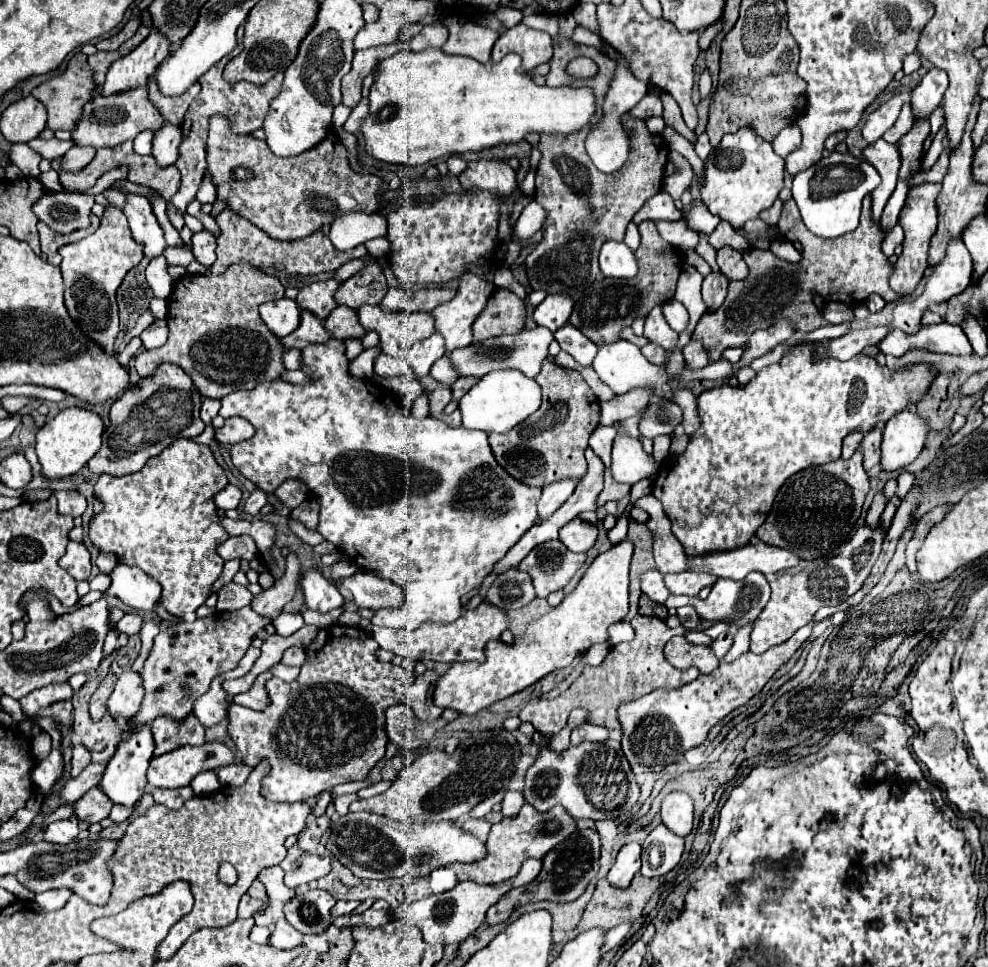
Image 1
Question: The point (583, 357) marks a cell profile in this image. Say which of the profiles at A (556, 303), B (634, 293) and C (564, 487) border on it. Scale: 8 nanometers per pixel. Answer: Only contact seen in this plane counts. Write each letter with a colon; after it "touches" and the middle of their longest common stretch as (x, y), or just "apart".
A: touches (560, 327)
B: touches (583, 334)
C: apart

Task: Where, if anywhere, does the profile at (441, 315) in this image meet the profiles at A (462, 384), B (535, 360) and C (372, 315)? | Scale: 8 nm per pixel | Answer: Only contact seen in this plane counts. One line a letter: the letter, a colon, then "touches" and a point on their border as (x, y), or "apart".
A: apart
B: touches (459, 347)
C: touches (433, 321)

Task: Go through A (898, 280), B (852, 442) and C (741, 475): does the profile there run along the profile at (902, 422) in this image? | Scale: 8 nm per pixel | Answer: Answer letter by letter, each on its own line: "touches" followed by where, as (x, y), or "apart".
A: apart
B: apart
C: touches (895, 413)

